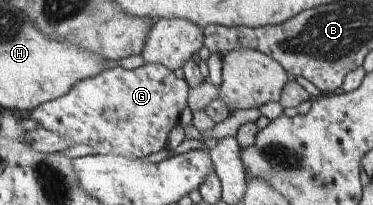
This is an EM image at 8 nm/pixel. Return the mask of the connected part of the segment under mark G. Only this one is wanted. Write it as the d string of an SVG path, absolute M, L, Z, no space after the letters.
M145 63L131 70L111 67L80 80L67 94L40 104L31 114L41 127L64 137L69 146L85 144L97 155L136 159L165 148L169 132L187 106L187 83L161 63Z

